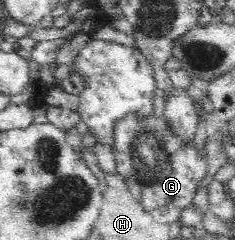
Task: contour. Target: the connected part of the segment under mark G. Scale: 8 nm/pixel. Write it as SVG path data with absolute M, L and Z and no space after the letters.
M127 116L115 126L115 161L117 174L127 177L125 184L147 212L159 224L177 222L181 212L191 206L198 183L206 175L206 160L203 149L197 151L194 143L184 144L170 132L163 116L149 116L139 120Z

